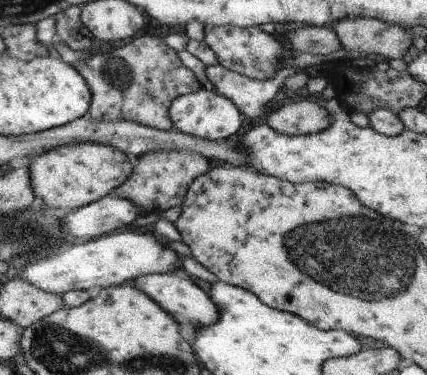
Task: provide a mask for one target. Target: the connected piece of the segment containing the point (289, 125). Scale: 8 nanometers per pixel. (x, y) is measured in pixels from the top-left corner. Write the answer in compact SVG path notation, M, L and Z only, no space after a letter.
M316 101L288 103L267 118L267 124L278 133L289 136L317 134L332 125L329 111Z

